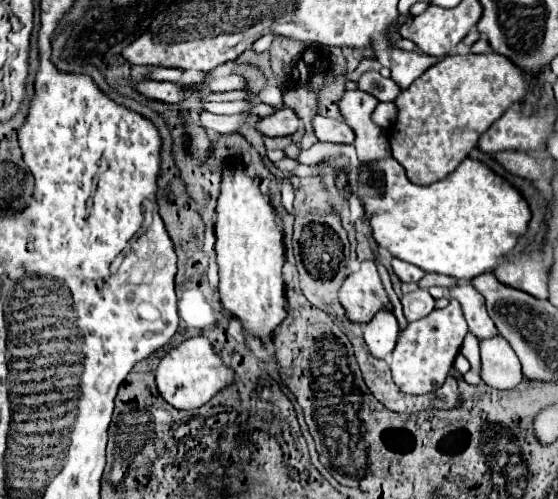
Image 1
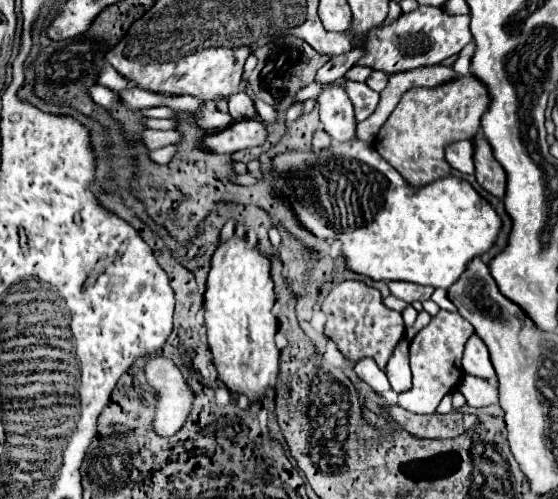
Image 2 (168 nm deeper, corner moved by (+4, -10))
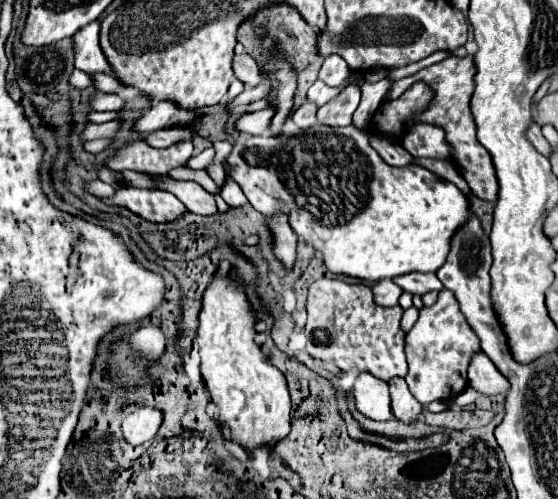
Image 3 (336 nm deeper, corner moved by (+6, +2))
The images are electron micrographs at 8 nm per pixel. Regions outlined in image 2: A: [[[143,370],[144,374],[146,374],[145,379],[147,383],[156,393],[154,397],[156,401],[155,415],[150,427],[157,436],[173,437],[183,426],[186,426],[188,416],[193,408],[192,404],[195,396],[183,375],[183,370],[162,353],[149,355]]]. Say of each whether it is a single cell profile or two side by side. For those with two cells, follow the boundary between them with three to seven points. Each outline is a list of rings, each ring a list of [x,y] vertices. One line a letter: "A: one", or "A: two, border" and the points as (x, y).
A: one

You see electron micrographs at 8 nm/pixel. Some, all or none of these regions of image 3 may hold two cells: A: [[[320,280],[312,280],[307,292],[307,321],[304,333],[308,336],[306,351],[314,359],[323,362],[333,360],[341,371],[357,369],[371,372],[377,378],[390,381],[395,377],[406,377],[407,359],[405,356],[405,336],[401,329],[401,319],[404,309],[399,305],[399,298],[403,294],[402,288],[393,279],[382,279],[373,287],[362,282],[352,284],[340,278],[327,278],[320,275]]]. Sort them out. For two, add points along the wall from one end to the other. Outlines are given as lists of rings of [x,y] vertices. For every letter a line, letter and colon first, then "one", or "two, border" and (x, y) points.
A: two, border (373, 287), (373, 299), (379, 305), (398, 305)

